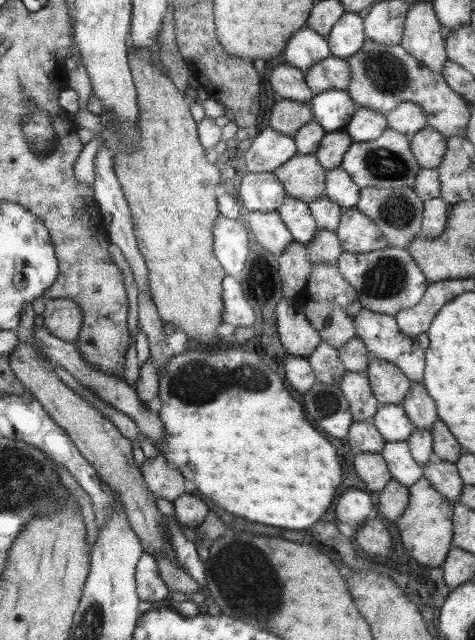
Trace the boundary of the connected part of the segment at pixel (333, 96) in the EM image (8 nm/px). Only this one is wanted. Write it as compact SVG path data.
M330 90L318 94L310 105L314 122L329 133L344 130L358 109L358 104L353 102L348 90Z

